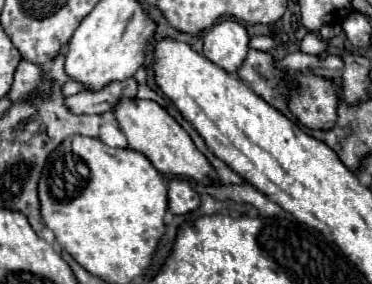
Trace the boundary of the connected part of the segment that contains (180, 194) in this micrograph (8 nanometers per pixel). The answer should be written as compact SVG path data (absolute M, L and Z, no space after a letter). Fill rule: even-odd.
M174 177L168 181L168 209L172 213L184 215L200 205L200 195L192 189L188 179Z

